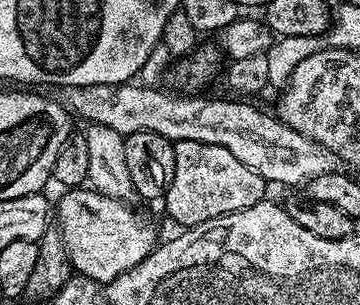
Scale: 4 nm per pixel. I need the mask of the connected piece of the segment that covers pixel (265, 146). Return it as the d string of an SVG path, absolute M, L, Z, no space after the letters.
M127 82L117 86L59 87L56 99L67 112L90 124L108 126L123 138L147 132L160 134L175 142L208 142L212 146L224 146L228 154L240 158L248 170L256 170L260 178L274 184L305 185L320 174L339 171L340 161L332 150L304 138L292 126L288 126L277 115L261 112L257 103L246 98L230 100L205 100L202 94L178 94L161 92L158 86L143 86L138 82Z

